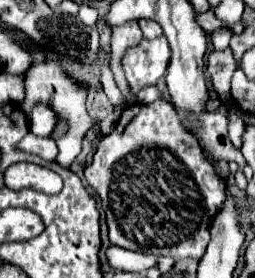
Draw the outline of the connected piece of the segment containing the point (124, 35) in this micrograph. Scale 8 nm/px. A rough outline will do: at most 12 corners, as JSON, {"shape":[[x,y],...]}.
{"shape":[[136,22],[112,28],[110,70],[127,106],[135,104],[122,69],[128,48],[142,42]]}

